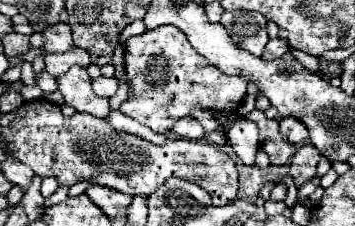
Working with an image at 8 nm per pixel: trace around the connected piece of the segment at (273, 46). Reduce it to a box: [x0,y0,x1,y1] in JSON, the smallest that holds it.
[261,38,291,60]

